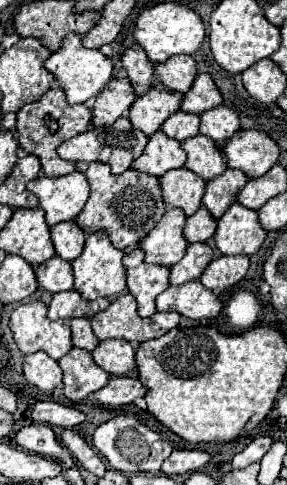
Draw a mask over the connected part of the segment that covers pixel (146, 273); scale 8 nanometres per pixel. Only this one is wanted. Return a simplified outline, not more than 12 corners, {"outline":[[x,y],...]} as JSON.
{"outline":[[142,248],[124,256],[128,290],[142,318],[170,286],[170,268],[144,262]]}

